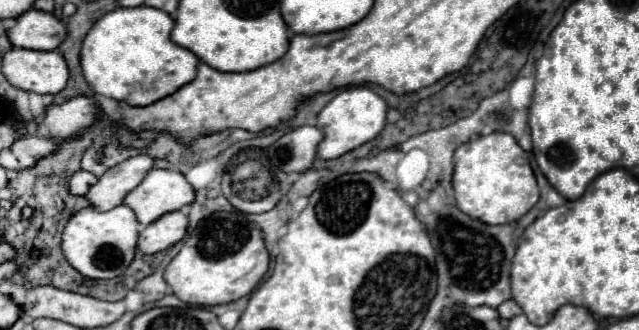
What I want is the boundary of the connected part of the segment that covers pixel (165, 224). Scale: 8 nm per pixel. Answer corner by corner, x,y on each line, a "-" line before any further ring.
168,212
140,232
138,248
144,254
156,254
168,246
180,242
188,228
188,216
184,212

